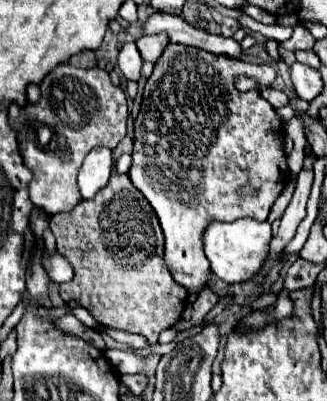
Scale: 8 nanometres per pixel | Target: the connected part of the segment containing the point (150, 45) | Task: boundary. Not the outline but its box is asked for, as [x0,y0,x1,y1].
[137,33,169,61]

